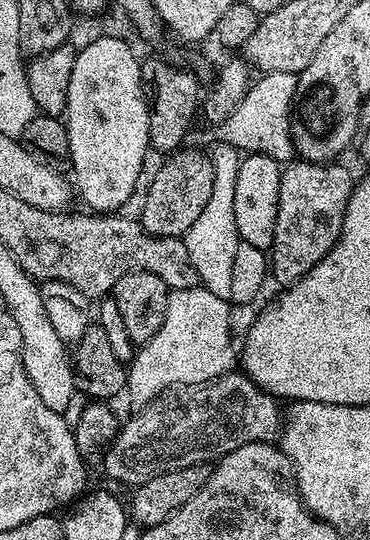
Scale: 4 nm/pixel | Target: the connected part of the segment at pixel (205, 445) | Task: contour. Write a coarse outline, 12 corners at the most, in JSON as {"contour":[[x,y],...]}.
{"contour":[[241,371],[140,406],[100,458],[136,487],[283,428]]}

